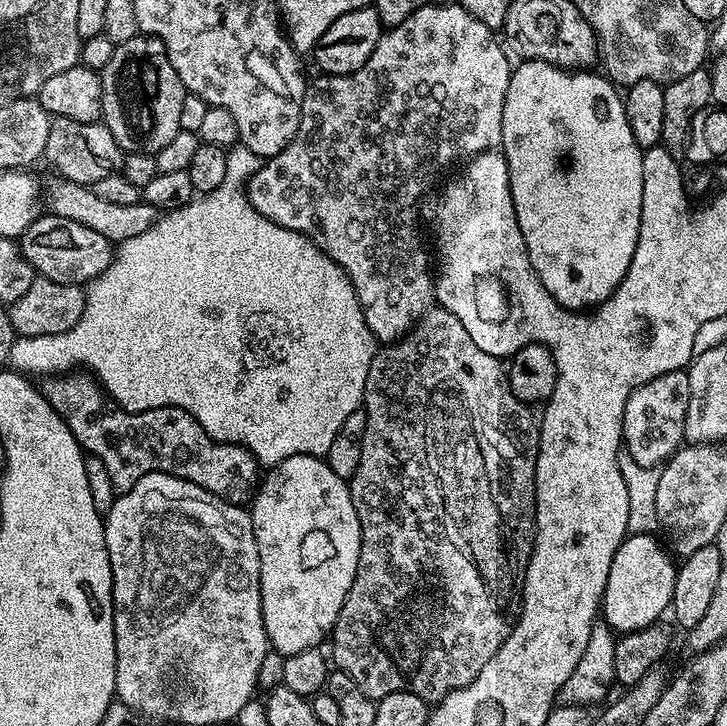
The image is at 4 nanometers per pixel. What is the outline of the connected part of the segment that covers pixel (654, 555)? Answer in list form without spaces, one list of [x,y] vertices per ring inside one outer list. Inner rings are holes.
[[[629,534],[624,537],[620,549],[614,554],[614,562],[610,566],[610,574],[606,582],[606,590],[602,601],[602,620],[612,629],[613,633],[623,634],[637,632],[643,628],[657,623],[663,612],[669,611],[672,595],[674,594],[674,582],[676,581],[677,565],[672,564],[668,557],[669,549],[656,541],[657,537],[652,534]]]

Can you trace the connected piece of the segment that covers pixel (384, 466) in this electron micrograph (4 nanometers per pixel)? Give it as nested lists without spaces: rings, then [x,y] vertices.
[[[433,306],[415,324],[408,335],[401,336],[399,340],[381,347],[370,362],[370,370],[366,374],[362,405],[362,411],[368,416],[366,418],[366,434],[362,442],[362,462],[358,462],[358,470],[350,481],[354,510],[358,514],[358,522],[360,523],[360,561],[354,582],[346,594],[346,602],[342,602],[342,610],[338,614],[336,624],[330,633],[330,645],[332,644],[330,660],[339,671],[350,674],[350,678],[354,678],[354,682],[358,682],[358,690],[362,690],[362,694],[366,694],[371,700],[377,701],[386,694],[394,694],[395,692],[409,692],[410,694],[418,694],[418,698],[428,701],[429,705],[439,704],[454,690],[458,690],[462,686],[470,686],[470,682],[474,682],[474,678],[478,678],[478,674],[482,674],[482,666],[486,666],[486,662],[490,662],[490,658],[494,658],[494,654],[498,654],[502,642],[506,642],[506,638],[512,632],[512,627],[516,625],[516,619],[520,617],[520,606],[524,603],[524,575],[532,557],[532,544],[536,540],[536,463],[540,453],[540,426],[537,417],[535,415],[532,417],[533,409],[521,402],[514,394],[514,390],[510,390],[508,374],[502,360],[500,364],[500,360],[499,355],[481,350],[475,344],[474,338],[470,338],[470,334],[466,334],[466,326],[462,326],[462,322],[458,322],[458,318],[450,310]]]

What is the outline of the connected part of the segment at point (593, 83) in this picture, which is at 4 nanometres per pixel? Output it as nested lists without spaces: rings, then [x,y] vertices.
[[[524,60],[512,70],[510,86],[506,90],[506,102],[502,106],[502,138],[500,148],[510,178],[510,194],[516,211],[516,221],[522,230],[522,238],[526,242],[526,250],[530,254],[530,262],[546,290],[562,305],[573,310],[588,310],[609,300],[612,292],[622,282],[628,272],[630,262],[634,258],[634,250],[638,242],[640,215],[642,214],[642,158],[644,152],[634,142],[634,134],[630,134],[630,122],[626,122],[626,110],[617,85],[607,75],[595,76],[592,70],[565,70],[555,68],[541,60]]]

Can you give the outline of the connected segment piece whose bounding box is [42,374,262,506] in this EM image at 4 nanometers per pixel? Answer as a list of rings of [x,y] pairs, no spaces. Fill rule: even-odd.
[[[84,374],[53,375],[43,381],[42,391],[53,410],[64,419],[70,434],[74,434],[85,453],[102,458],[106,470],[110,470],[110,482],[116,493],[129,492],[146,474],[161,472],[202,486],[228,504],[244,506],[253,499],[262,476],[262,468],[256,457],[238,444],[223,444],[210,438],[206,430],[202,430],[202,426],[186,410],[151,408],[145,412],[127,412],[125,408],[113,403],[95,379]]]

